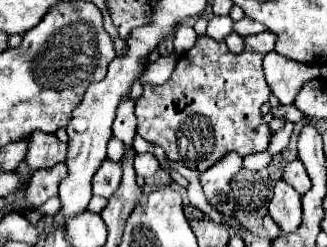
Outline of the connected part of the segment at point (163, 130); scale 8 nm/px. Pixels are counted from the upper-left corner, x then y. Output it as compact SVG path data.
M264 31L246 37L246 49L234 55L224 41L214 41L208 35L198 37L196 45L178 59L172 77L164 85L144 85L144 93L134 107L138 119L136 133L160 145L170 161L184 163L200 173L230 151L242 157L264 151L272 131L262 123L260 113L270 95L262 59L274 49L274 43L274 33Z

